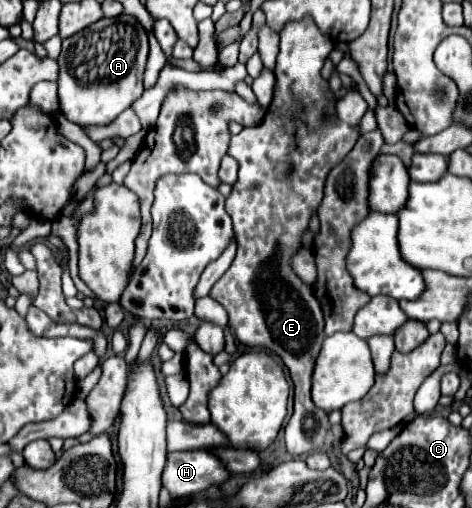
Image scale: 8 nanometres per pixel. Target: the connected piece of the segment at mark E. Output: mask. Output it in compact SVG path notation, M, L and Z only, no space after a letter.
M304 19L304 21L292 21L292 23L286 25L284 31L280 33L280 53L278 53L278 61L276 61L276 69L274 69L274 75L276 75L276 91L274 91L274 99L272 99L270 107L268 107L268 111L266 111L266 115L264 115L264 119L262 119L262 123L260 123L258 127L244 127L238 135L232 135L232 139L230 139L228 155L234 157L234 159L238 161L238 165L240 165L238 181L232 185L232 193L230 193L230 197L228 197L228 215L230 215L232 225L234 225L234 235L236 235L236 243L238 243L238 253L236 253L236 257L234 257L230 269L218 279L218 283L216 283L216 285L212 287L212 291L210 291L210 297L214 297L218 303L222 303L224 309L228 311L228 315L230 315L230 321L228 321L228 323L232 325L232 329L234 329L234 333L236 333L236 337L238 337L238 341L240 341L242 345L246 345L246 347L266 347L266 349L270 349L272 353L276 353L276 355L284 361L284 365L288 367L290 377L292 377L292 383L294 383L294 415L292 415L292 419L290 419L288 425L286 425L286 435L284 435L284 437L286 437L286 449L288 449L288 453L294 455L294 457L300 457L300 455L304 455L304 453L308 455L308 453L312 453L312 451L316 451L316 449L322 449L324 443L326 443L326 437L328 437L328 433L330 433L330 421L328 421L328 411L318 409L318 407L314 405L312 397L310 397L312 371L314 371L314 363L316 363L316 357L318 357L318 301L316 301L312 289L310 289L302 279L298 279L298 277L292 273L288 261L290 261L292 253L300 247L300 237L302 237L304 229L308 227L310 215L318 209L318 203L322 201L322 189L324 189L326 175L330 173L332 167L336 167L336 165L338 165L338 163L352 151L352 147L356 145L356 139L358 139L358 127L348 127L348 125L344 125L344 123L340 123L340 121L330 121L330 119L328 119L328 117L334 113L334 103L332 103L332 101L334 101L334 93L328 89L328 81L322 79L320 69L322 69L322 65L324 65L324 61L326 61L326 57L328 57L328 53L330 53L332 49L334 49L334 43L330 41L330 37L324 37L324 35L320 33L320 29L318 29L310 19Z

